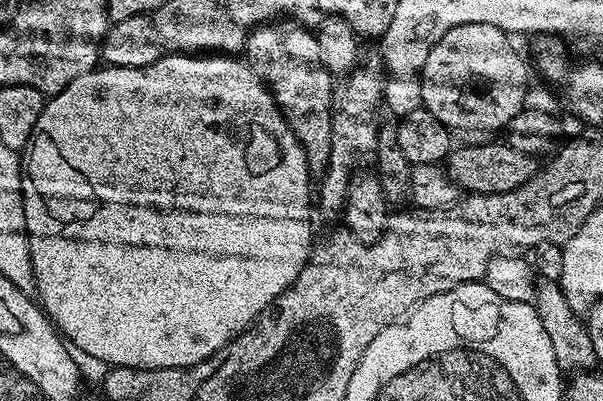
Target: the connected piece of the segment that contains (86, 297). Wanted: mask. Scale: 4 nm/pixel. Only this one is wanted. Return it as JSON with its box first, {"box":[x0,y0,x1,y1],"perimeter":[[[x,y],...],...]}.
{"box":[21,53,313,369],"perimeter":[[[174,53],[172,57],[161,59],[157,63],[143,68],[143,89],[135,89],[129,69],[117,69],[111,67],[111,77],[97,77],[90,73],[73,79],[60,93],[54,94],[44,104],[41,111],[41,119],[37,119],[37,127],[33,127],[33,135],[26,149],[21,153],[21,187],[23,188],[23,206],[25,207],[25,227],[29,239],[29,251],[31,252],[31,266],[35,276],[35,289],[38,304],[44,314],[51,318],[52,325],[70,344],[81,347],[88,355],[101,359],[109,367],[120,365],[121,367],[133,367],[134,369],[184,369],[190,365],[201,363],[209,359],[221,347],[225,347],[235,337],[241,336],[248,327],[257,320],[267,308],[281,296],[288,287],[301,275],[307,258],[311,256],[313,240],[311,241],[311,205],[313,209],[313,174],[307,166],[305,151],[297,139],[297,135],[289,127],[289,123],[281,115],[273,95],[267,90],[267,84],[260,79],[247,64],[246,60],[235,55],[188,55],[186,53]]]}

